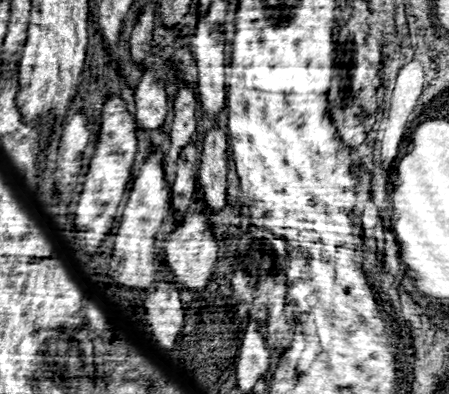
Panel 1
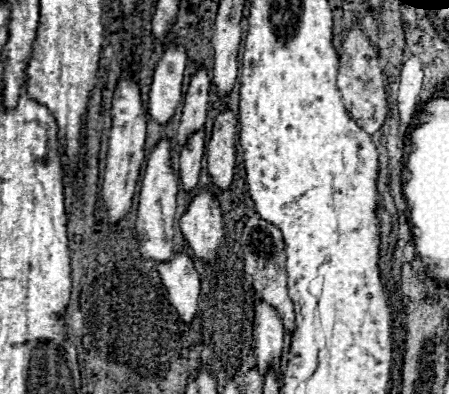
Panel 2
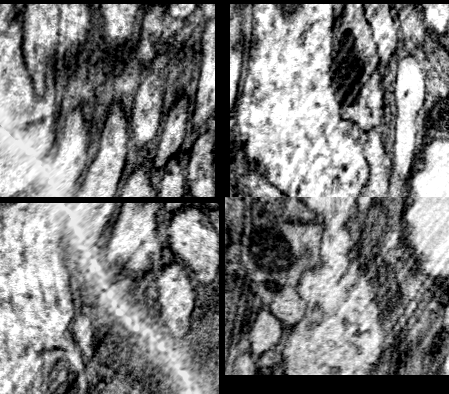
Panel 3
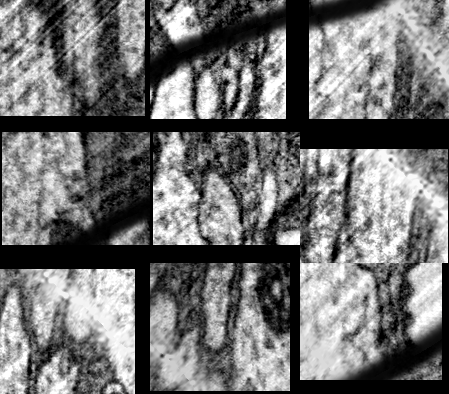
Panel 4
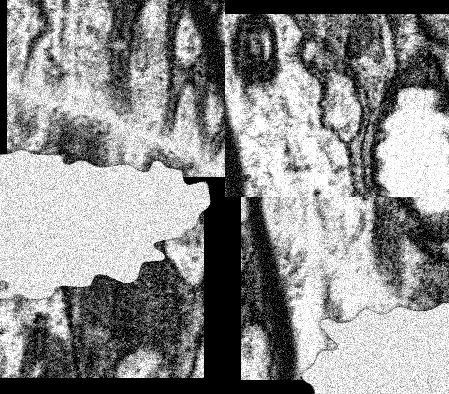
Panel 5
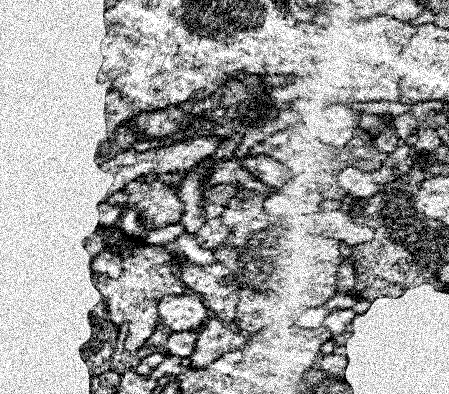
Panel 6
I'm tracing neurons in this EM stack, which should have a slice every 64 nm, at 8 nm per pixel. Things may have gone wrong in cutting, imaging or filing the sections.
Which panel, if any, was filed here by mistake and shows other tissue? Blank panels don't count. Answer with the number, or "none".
6

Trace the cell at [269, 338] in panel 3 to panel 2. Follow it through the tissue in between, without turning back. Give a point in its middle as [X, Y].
[270, 335]

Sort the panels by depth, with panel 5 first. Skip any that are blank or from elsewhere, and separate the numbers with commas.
5, 4, 2, 1, 3

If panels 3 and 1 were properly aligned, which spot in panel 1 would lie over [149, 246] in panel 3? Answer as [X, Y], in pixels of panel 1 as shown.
[146, 274]

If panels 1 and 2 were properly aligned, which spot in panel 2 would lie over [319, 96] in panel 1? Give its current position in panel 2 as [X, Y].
[327, 86]

